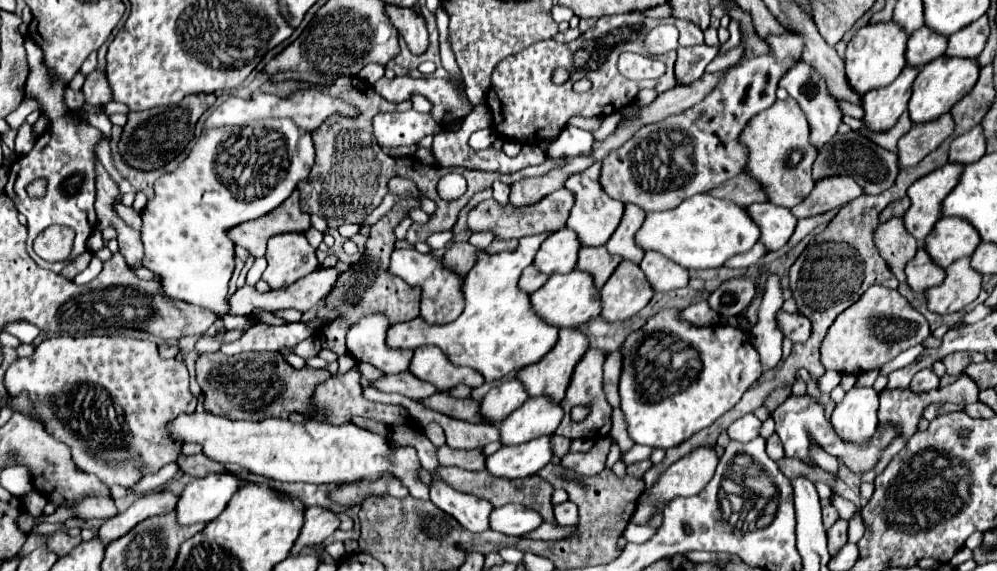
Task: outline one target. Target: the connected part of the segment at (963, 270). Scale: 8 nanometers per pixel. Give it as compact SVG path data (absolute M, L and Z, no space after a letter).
M959 258L947 266L947 276L939 286L927 290L929 310L935 314L951 314L971 304L981 290L981 274L971 268L969 258Z

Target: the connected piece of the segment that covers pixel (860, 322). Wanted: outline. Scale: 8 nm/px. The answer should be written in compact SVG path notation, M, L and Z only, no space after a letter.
M871 286L853 306L849 306L833 322L821 344L821 360L827 370L843 374L861 374L881 368L903 350L917 346L923 338L923 314L919 314L897 290Z

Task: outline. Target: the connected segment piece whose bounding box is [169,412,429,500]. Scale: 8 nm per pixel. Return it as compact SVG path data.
M195 412L189 416L179 416L175 422L171 422L171 436L173 440L183 442L199 442L203 446L203 454L211 460L233 464L237 468L245 468L251 474L273 478L281 482L311 482L311 484L351 484L351 482L375 482L385 472L399 478L399 482L409 490L413 498L429 500L429 486L419 478L419 458L415 454L415 448L411 446L391 446L385 436L363 430L351 422L333 426L329 422L317 422L317 420L305 420L305 422L291 422L283 418L265 418L259 422L245 422L245 420L229 420L223 416L215 416L209 412Z

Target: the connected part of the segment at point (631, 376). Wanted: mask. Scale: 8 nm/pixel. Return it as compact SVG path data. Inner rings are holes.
M663 310L655 318L627 336L623 344L623 374L619 382L621 410L629 424L629 436L643 446L651 448L673 448L695 432L711 426L719 416L731 410L743 396L743 392L763 374L759 354L751 346L747 332L731 326L687 326L677 320L679 310Z

